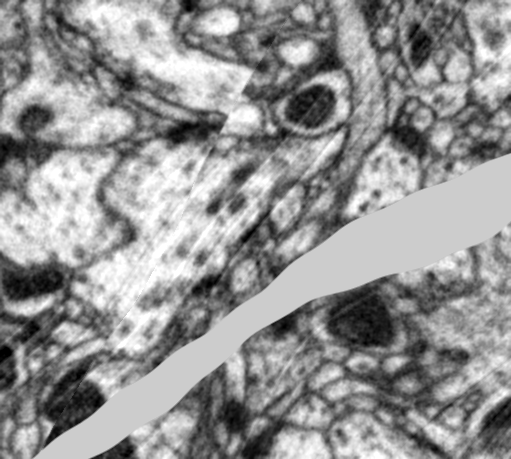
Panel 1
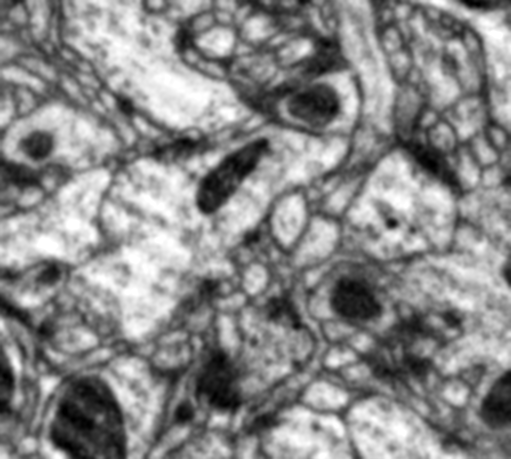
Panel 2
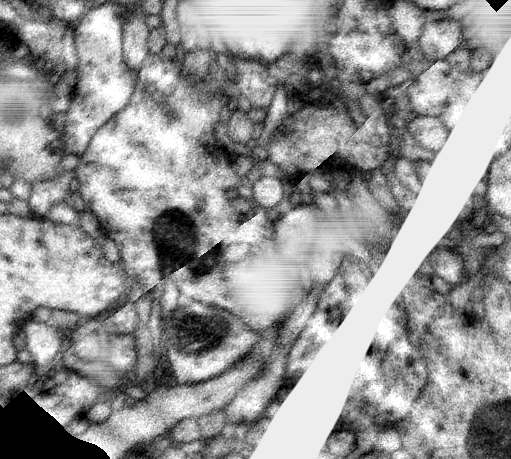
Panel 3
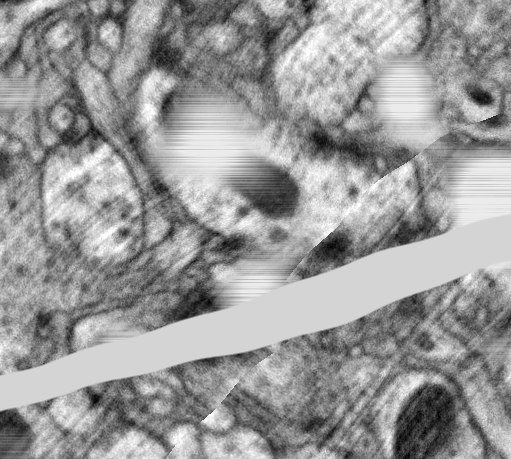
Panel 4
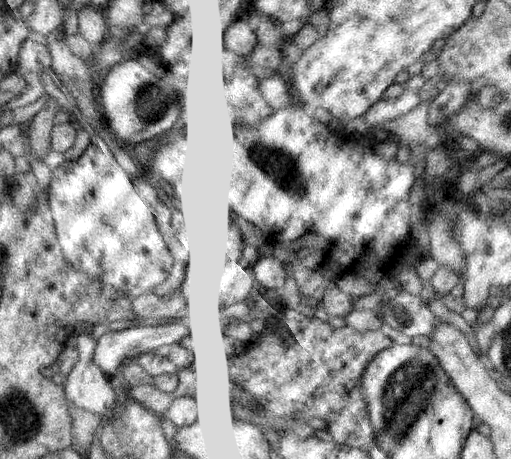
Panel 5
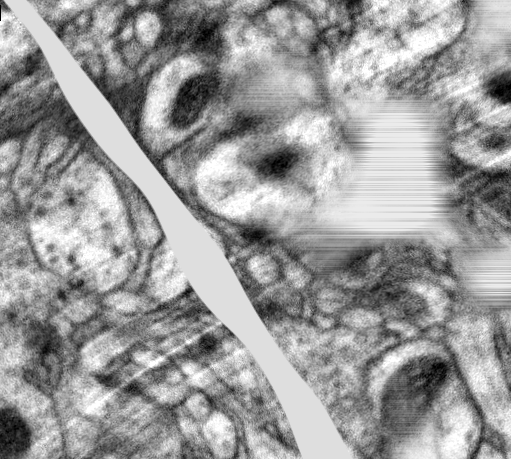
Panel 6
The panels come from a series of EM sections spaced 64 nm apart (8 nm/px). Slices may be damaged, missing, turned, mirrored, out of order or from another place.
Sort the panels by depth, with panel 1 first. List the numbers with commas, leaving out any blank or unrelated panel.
1, 2, 3, 4, 5, 6

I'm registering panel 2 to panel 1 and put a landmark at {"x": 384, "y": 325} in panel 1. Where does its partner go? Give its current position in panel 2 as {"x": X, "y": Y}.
{"x": 373, "y": 295}

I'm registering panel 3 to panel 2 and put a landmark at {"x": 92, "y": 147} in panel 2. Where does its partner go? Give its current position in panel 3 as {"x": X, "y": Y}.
{"x": 43, "y": 159}

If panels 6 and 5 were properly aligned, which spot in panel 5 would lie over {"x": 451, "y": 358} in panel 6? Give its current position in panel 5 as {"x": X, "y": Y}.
{"x": 434, "y": 360}

